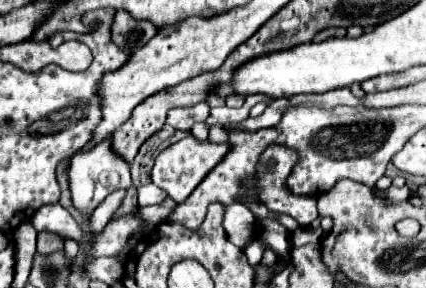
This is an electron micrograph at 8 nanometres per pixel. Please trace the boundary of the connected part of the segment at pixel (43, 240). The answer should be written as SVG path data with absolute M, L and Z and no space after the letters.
M41 232L37 236L37 252L41 254L51 254L51 252L57 252L63 248L63 238L59 238L57 234L53 232Z

